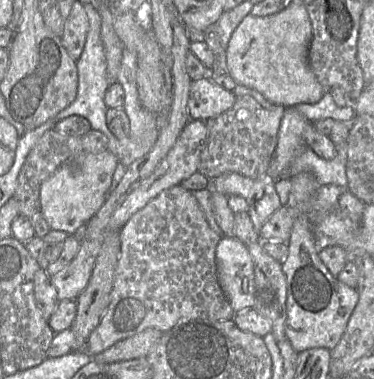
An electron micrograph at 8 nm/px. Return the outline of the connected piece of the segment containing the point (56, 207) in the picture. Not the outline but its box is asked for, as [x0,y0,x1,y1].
[40,149,121,235]

